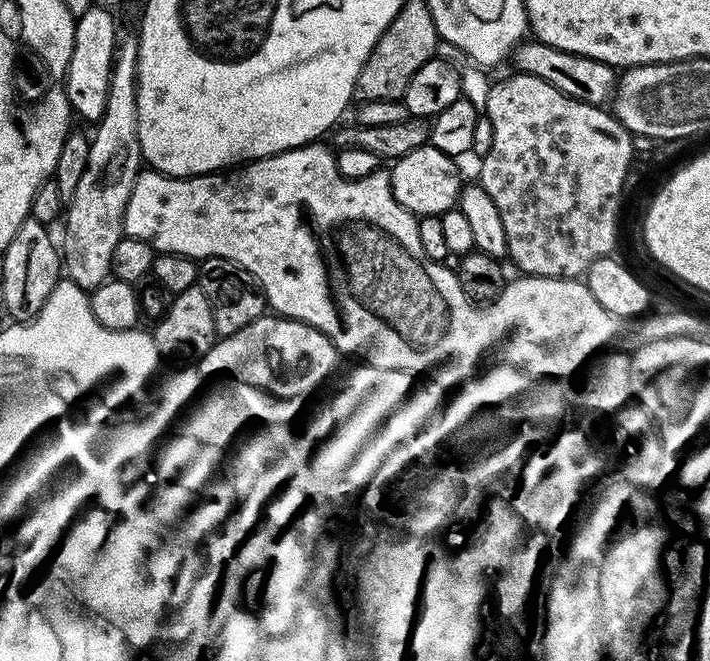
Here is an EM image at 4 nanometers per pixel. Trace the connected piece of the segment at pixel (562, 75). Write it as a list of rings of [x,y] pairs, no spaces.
[[[535,38],[525,39],[517,44],[510,60],[511,63],[516,63],[514,66],[516,72],[525,72],[534,78],[542,78],[542,82],[550,82],[550,86],[554,86],[559,92],[578,102],[604,106],[611,101],[616,90],[618,72],[611,64],[604,64],[601,60],[578,54],[570,54],[554,46],[546,46],[541,40]]]

